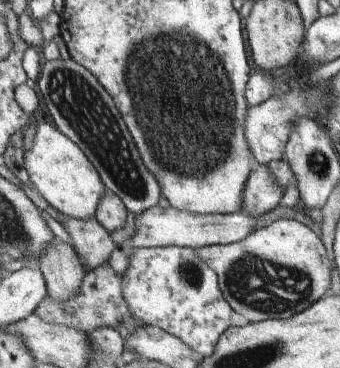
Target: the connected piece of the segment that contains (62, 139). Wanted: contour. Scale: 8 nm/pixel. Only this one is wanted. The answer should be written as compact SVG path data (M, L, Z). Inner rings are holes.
M42 119L38 121L32 145L24 153L23 168L34 189L60 213L79 219L95 218L96 210L106 196L103 180L82 148L54 124Z

